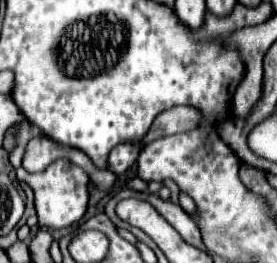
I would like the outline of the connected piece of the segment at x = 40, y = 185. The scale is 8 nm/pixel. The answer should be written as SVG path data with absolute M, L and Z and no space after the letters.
M59 159L53 165L49 165L43 173L27 173L23 167L19 167L17 177L25 177L25 183L29 183L31 189L35 191L35 209L40 227L53 227L53 229L71 227L85 215L89 201L89 191L87 191L89 177L77 165Z

